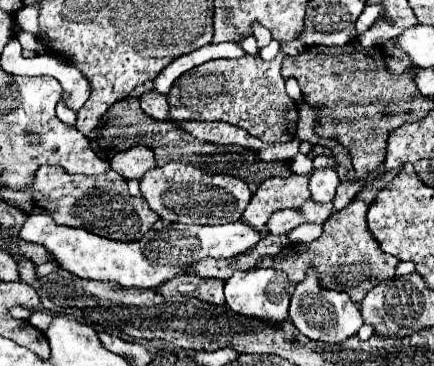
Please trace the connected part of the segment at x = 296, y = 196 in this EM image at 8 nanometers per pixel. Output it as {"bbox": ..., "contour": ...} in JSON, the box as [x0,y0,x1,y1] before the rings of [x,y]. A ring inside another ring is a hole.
{"bbox":[241,175,309,231],"contour":[[[291,175],[291,177],[273,177],[259,185],[257,193],[251,197],[241,221],[249,227],[263,231],[269,215],[277,209],[299,209],[305,199],[309,199],[309,177],[305,175]]]}

